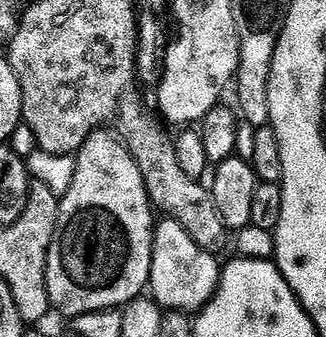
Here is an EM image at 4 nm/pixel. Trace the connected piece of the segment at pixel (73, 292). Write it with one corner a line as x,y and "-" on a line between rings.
112,130
90,131
76,152
75,162
77,168
71,185
57,204
57,224
45,270
50,304
68,317
124,308
125,304
138,298
148,288
155,226
155,211
145,192
143,173
133,160
132,153

